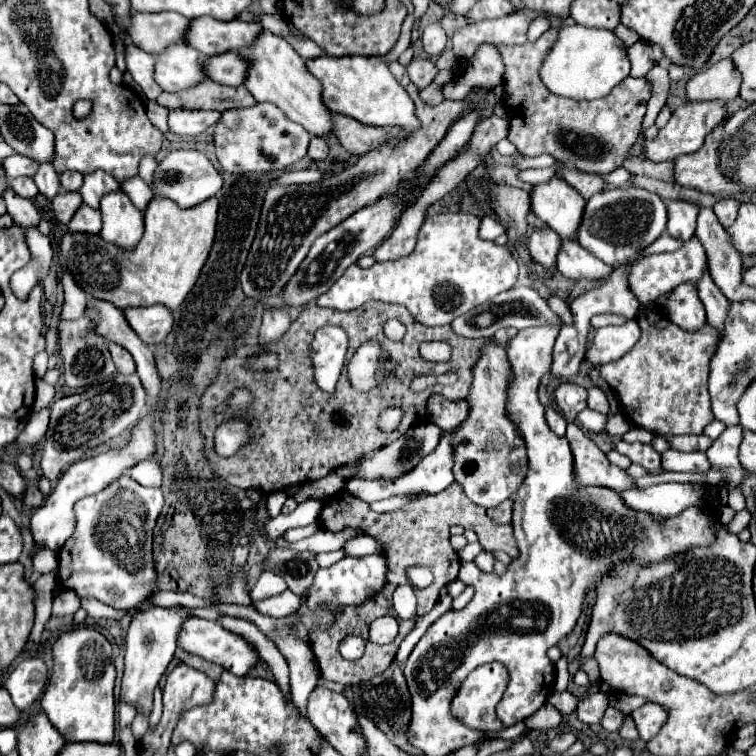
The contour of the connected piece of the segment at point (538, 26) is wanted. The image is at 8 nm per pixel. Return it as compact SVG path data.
M539 15L539 17L535 17L535 19L531 21L531 25L529 25L527 39L529 39L529 41L535 41L535 39L537 39L541 33L545 33L549 27L551 27L551 19L549 19L547 15Z

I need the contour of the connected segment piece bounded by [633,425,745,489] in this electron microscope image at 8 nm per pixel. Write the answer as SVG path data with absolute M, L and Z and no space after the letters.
M727 425L727 429L713 441L707 449L707 459L711 469L707 473L664 472L659 475L646 475L634 479L636 488L645 488L666 482L705 483L705 485L725 485L729 489L739 487L745 469L739 463L737 451L743 441L741 425Z

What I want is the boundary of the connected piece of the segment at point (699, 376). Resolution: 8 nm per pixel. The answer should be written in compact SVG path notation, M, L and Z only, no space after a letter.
M661 311L637 317L643 337L639 345L621 359L599 367L601 377L619 395L625 415L635 425L641 425L659 435L699 435L715 417L707 391L709 363L715 355L715 331L705 325L701 331L683 331L671 323L659 323Z

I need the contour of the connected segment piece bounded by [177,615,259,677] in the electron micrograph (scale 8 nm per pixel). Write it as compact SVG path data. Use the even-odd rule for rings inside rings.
M195 615L187 617L187 621L183 621L183 625L179 629L179 635L177 635L177 647L183 649L189 655L199 655L199 657L203 657L203 659L207 659L215 665L221 665L223 669L227 669L227 671L231 671L233 675L239 675L239 677L247 675L247 671L259 661L257 651L245 639L225 631L215 621L207 621L207 619L195 617Z

